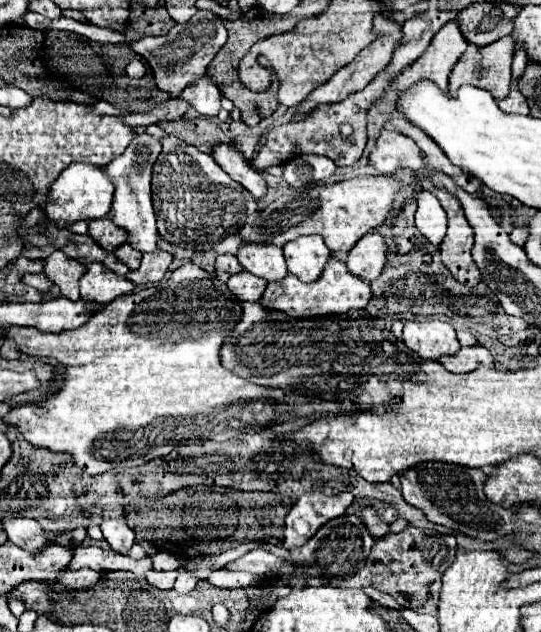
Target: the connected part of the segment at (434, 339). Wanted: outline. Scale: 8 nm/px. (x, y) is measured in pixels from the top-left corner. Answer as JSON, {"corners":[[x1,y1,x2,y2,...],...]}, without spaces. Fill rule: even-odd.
{"corners":[[433,319,433,321,403,321,403,341,405,345,421,355,423,359,437,359,439,355,453,355,459,349,453,325]]}

